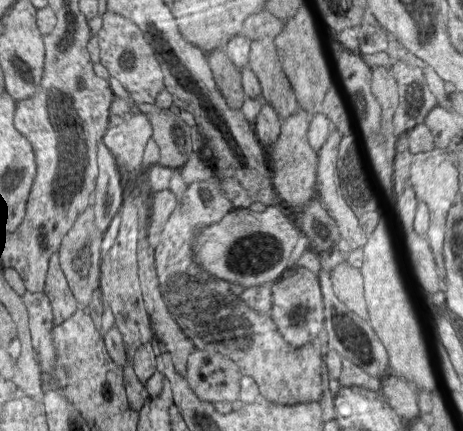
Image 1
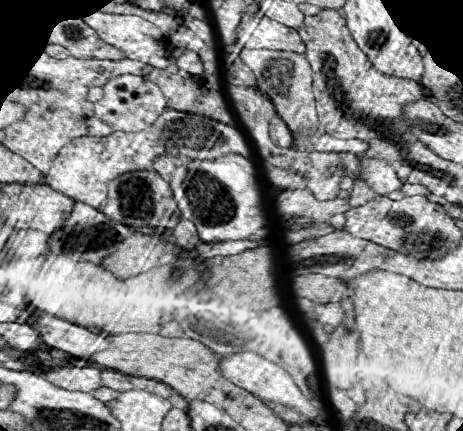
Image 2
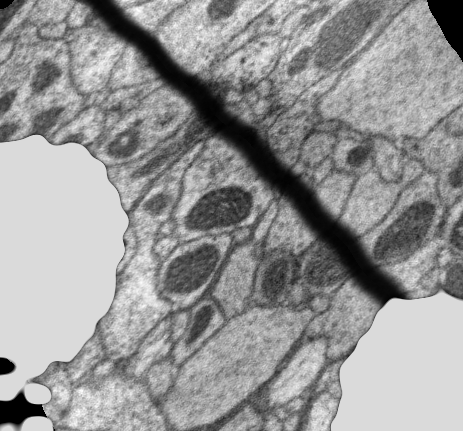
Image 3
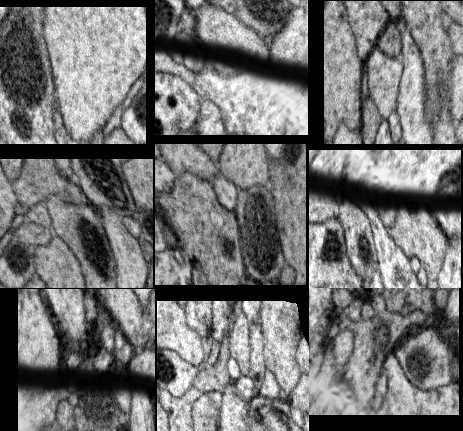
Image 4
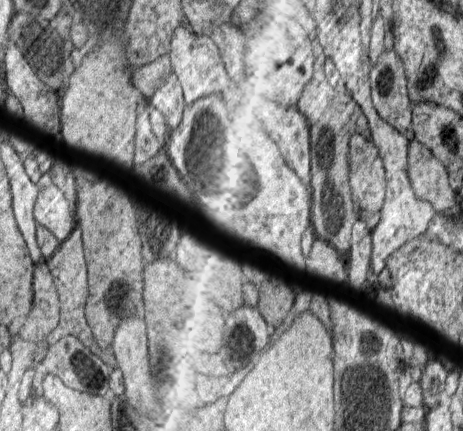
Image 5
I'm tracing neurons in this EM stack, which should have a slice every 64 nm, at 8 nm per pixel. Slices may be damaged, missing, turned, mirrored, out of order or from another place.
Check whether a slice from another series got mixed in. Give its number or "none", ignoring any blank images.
none

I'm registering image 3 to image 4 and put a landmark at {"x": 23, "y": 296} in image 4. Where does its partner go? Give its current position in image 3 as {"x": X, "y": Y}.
{"x": 290, "y": 321}

